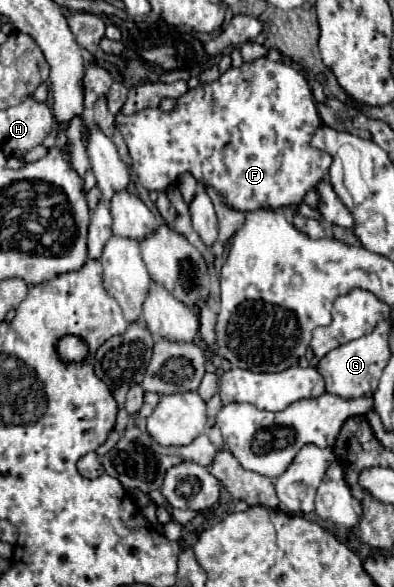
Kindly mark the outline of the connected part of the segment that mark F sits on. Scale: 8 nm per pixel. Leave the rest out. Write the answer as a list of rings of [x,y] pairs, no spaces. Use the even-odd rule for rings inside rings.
[[[261,57],[253,63],[243,63],[241,67],[231,67],[227,69],[217,81],[213,83],[207,83],[207,85],[199,85],[195,89],[189,89],[183,97],[179,97],[177,101],[177,109],[171,111],[171,113],[163,113],[161,109],[143,109],[139,113],[133,113],[133,115],[117,115],[115,117],[115,123],[117,123],[117,129],[121,131],[127,147],[129,147],[129,153],[131,153],[131,167],[133,171],[137,173],[139,177],[139,183],[147,189],[147,191],[165,191],[167,185],[171,181],[177,181],[177,177],[185,171],[191,171],[195,175],[195,179],[201,183],[201,185],[213,185],[223,201],[227,205],[231,205],[233,209],[241,209],[241,211],[253,211],[253,209],[261,209],[261,207],[269,207],[269,209],[281,209],[281,207],[287,207],[287,205],[293,205],[293,203],[299,203],[303,201],[305,193],[309,189],[313,189],[329,171],[329,165],[331,165],[331,155],[321,151],[321,149],[313,149],[309,143],[311,143],[311,137],[313,133],[317,131],[317,127],[321,127],[321,117],[317,113],[317,103],[315,103],[315,97],[313,97],[313,91],[307,83],[307,79],[297,71],[293,69],[291,65],[285,65],[285,63],[275,63],[275,61],[269,61],[267,57]]]

